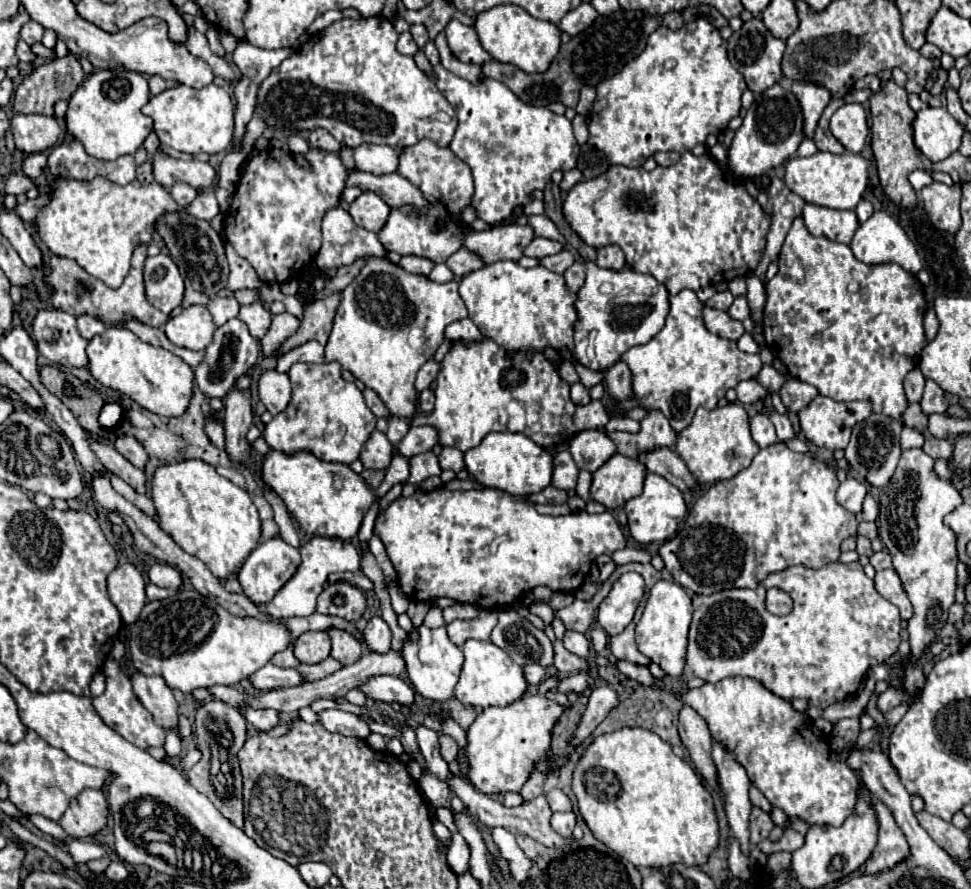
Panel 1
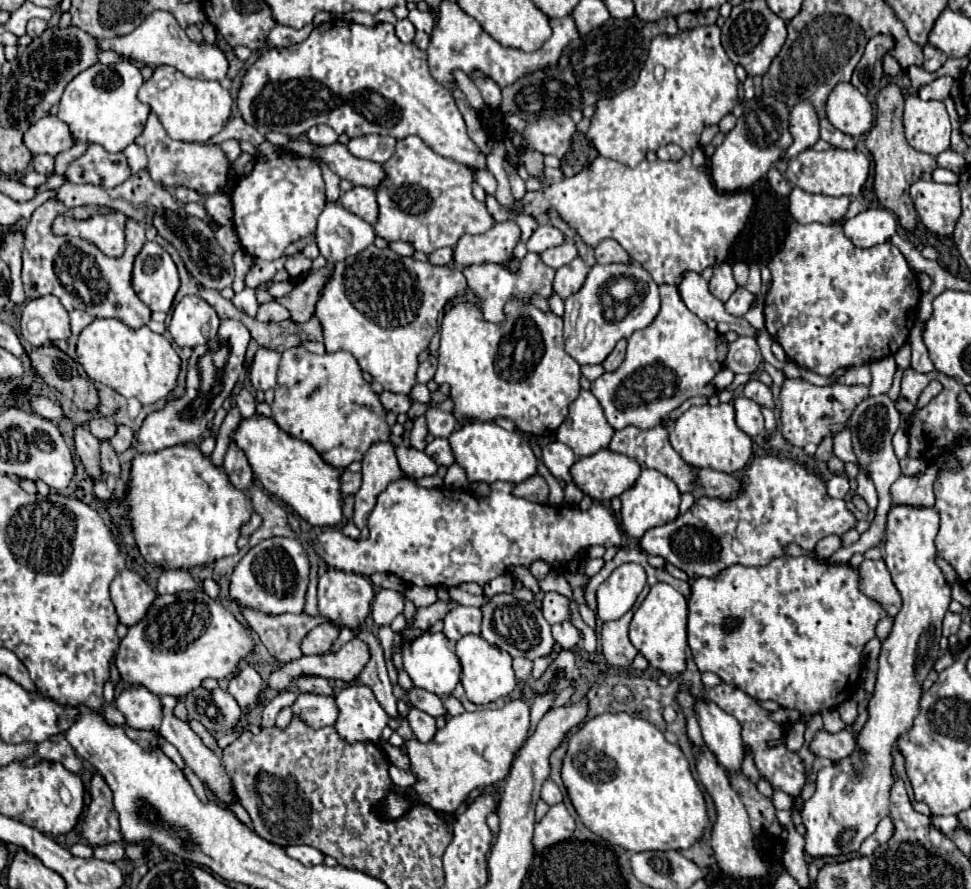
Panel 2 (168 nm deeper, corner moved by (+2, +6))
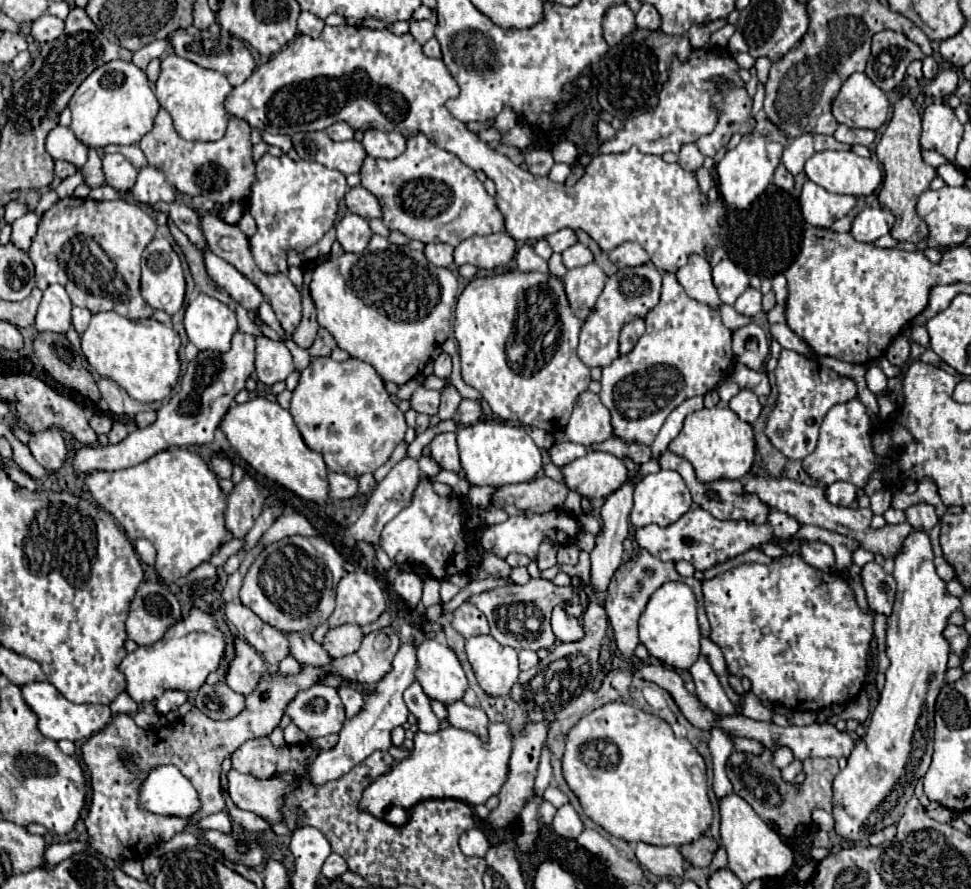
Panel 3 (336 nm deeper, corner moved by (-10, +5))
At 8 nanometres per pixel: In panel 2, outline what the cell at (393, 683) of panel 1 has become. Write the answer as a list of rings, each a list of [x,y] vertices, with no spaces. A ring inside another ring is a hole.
[[[412,688],[412,690],[408,692],[408,702],[410,702],[412,706],[416,706],[418,710],[430,714],[432,718],[448,716],[448,712],[446,712],[446,708],[444,708],[444,704],[442,704],[442,698],[438,698],[436,694],[430,694],[430,692],[422,690],[422,688]]]

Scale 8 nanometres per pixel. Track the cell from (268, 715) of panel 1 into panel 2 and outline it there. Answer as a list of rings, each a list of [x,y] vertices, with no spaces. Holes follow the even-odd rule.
[[[244,666],[228,684],[228,692],[236,698],[240,708],[252,708],[260,702],[264,680],[254,666]]]

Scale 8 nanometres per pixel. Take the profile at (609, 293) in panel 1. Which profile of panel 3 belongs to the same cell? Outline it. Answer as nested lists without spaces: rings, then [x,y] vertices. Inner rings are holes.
[[[648,261],[638,267],[626,267],[614,273],[606,279],[606,287],[602,295],[598,297],[594,309],[588,313],[588,317],[582,323],[580,331],[580,345],[578,345],[578,357],[588,367],[606,367],[618,357],[618,339],[620,331],[626,323],[632,323],[636,315],[640,319],[646,319],[646,315],[658,305],[662,291],[662,275],[658,269]]]

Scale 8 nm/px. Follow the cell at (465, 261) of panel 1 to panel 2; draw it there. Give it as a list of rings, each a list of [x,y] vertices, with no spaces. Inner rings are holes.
[[[440,248],[428,254],[428,262],[434,266],[446,266],[452,262],[452,248]]]

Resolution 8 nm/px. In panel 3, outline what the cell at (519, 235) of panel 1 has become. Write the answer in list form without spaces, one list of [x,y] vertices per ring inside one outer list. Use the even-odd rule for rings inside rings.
[[[506,231],[494,235],[474,235],[464,239],[454,251],[454,263],[466,265],[472,263],[480,269],[496,269],[506,267],[516,255],[516,239],[512,239]]]

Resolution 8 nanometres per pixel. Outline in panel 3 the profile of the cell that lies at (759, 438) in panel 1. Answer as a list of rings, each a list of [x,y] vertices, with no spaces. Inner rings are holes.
[[[742,389],[732,401],[730,401],[730,409],[746,423],[754,423],[758,417],[760,417],[760,411],[762,411],[762,405],[758,401],[758,397],[748,391],[748,389]]]

